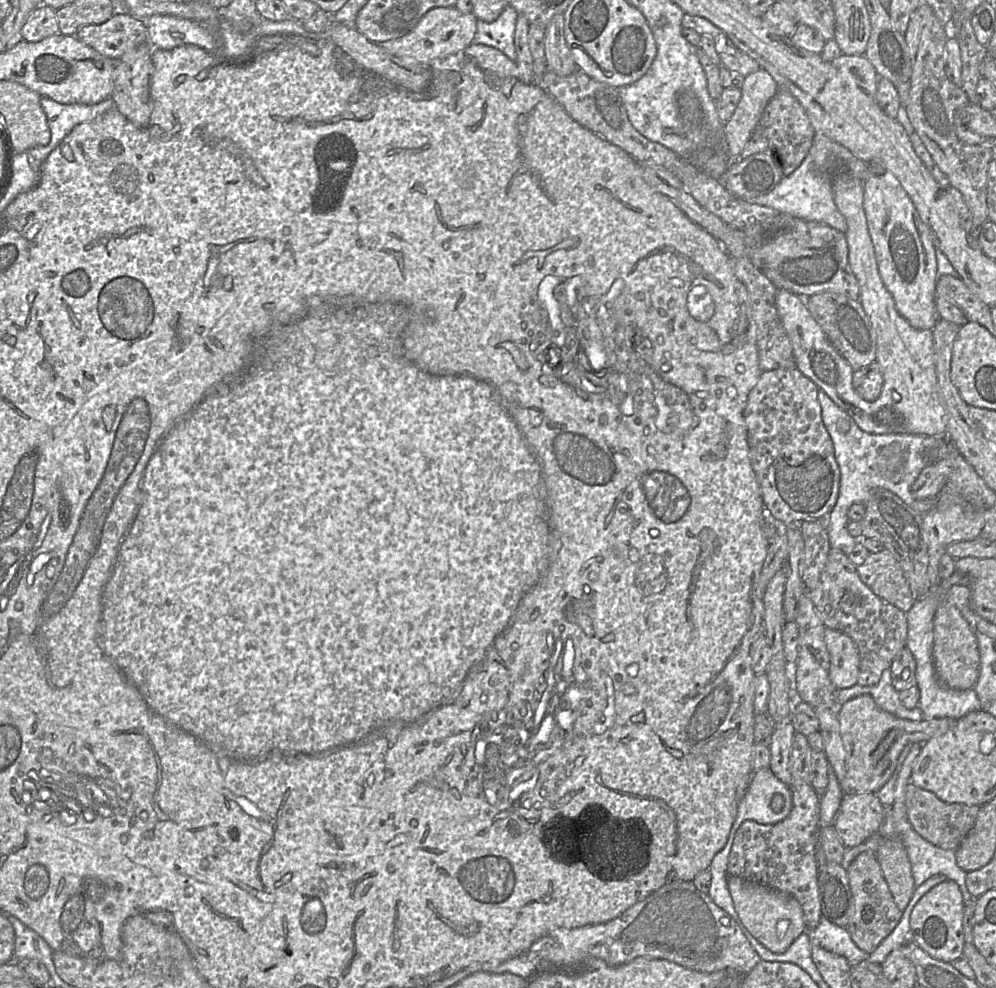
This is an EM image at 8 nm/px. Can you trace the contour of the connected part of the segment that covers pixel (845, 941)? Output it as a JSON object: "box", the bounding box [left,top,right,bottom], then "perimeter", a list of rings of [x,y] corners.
{"box":[807,912,869,965],"perimeter":[[[822,912],[818,925],[807,932],[812,946],[843,956],[851,965],[862,962],[869,955],[858,948],[846,928],[831,923]]]}

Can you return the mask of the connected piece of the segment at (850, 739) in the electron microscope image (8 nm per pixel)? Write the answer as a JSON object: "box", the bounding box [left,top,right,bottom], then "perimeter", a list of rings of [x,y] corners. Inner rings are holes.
{"box":[837,694,956,793],"perimeter":[[[867,694],[854,697],[838,706],[837,719],[845,751],[847,788],[853,793],[875,793],[891,777],[897,759],[906,745],[923,744],[944,734],[956,721],[950,718],[921,721],[902,719],[880,709]]]}

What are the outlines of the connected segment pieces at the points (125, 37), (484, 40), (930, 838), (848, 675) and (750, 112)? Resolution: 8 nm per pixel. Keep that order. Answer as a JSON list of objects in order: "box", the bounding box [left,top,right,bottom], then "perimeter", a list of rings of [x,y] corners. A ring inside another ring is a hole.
[{"box":[75,14,150,60],"perimeter":[[[115,14],[103,24],[86,25],[75,36],[111,60],[150,40],[145,21],[129,14]]]},{"box":[472,5,517,61],"perimeter":[[[507,5],[499,17],[492,22],[478,19],[472,44],[491,46],[515,61],[517,57],[514,46],[516,21],[517,12],[510,5]]]},{"box":[905,782,980,850],"perimeter":[[[911,782],[906,787],[905,806],[908,820],[913,829],[923,839],[944,850],[956,850],[958,848],[972,829],[980,809],[978,806],[945,803],[933,793],[923,790]]]},{"box":[824,628,859,689],"perimeter":[[[825,628],[824,639],[829,653],[829,679],[835,689],[857,683],[859,653],[854,641],[845,633]]]},{"box":[723,67,778,160],"perimeter":[[[762,67],[745,76],[741,98],[723,128],[726,150],[732,160],[739,159],[765,106],[778,90],[774,78]]]}]

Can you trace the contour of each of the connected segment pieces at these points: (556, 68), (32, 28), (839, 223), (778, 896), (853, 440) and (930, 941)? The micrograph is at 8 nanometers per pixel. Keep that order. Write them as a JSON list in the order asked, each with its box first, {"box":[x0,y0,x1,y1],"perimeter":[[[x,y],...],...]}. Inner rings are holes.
[{"box":[544,14,578,76],"perimeter":[[[564,14],[555,15],[544,32],[547,69],[558,76],[568,76],[578,69],[564,35]]]},{"box":[21,4,59,42],"perimeter":[[[44,4],[29,15],[21,31],[22,40],[27,42],[39,42],[57,33],[59,24],[56,10]]]},{"box":[748,154,847,233],"perimeter":[[[809,154],[790,175],[783,176],[770,192],[752,198],[748,202],[767,206],[778,213],[786,213],[806,221],[822,223],[842,233],[847,229],[846,220],[834,203],[831,179],[815,172]]]},{"box":[727,876,805,953],"perimeter":[[[737,876],[727,877],[734,909],[749,933],[773,953],[784,952],[805,931],[803,910],[792,895]]]},{"box":[818,389,948,555],"perimeter":[[[819,389],[818,401],[821,407],[823,424],[831,438],[835,460],[840,470],[839,492],[835,506],[825,518],[831,548],[840,549],[848,555],[860,540],[852,537],[847,529],[848,509],[855,503],[865,504],[874,491],[888,490],[898,496],[913,511],[924,515],[935,508],[938,497],[916,500],[911,492],[911,486],[920,472],[933,459],[939,459],[944,453],[948,437],[930,437],[917,434],[870,434],[859,429],[854,420],[840,409],[827,394]],[[839,420],[850,424],[847,433],[841,434],[836,428]]]},{"box":[910,880,964,963],"perimeter":[[[946,880],[932,887],[914,906],[910,915],[910,937],[930,957],[952,963],[963,957],[964,901],[959,885],[953,880]]]}]

